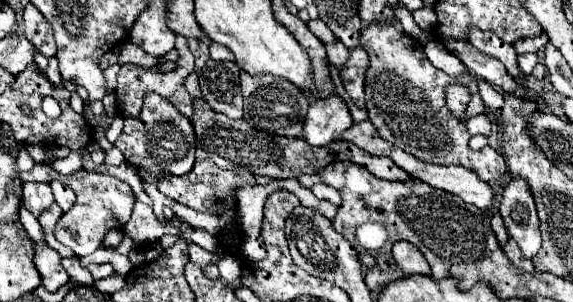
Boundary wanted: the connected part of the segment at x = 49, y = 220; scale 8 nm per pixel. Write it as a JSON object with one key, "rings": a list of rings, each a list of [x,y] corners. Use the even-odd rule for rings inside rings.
{"rings":[[[51,205],[47,211],[41,213],[39,221],[41,221],[41,227],[43,227],[43,231],[45,231],[45,241],[47,241],[61,257],[73,257],[73,251],[67,249],[65,245],[61,245],[61,243],[55,239],[55,235],[53,235],[53,229],[55,229],[55,225],[57,225],[57,217],[61,217],[61,213],[63,213],[63,211],[61,211],[59,205]]]}

